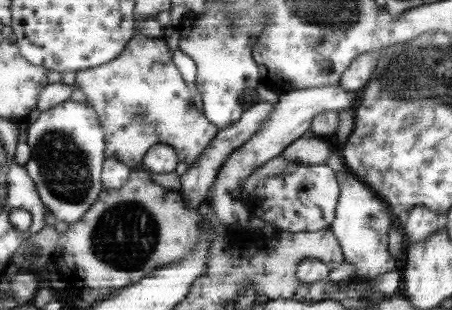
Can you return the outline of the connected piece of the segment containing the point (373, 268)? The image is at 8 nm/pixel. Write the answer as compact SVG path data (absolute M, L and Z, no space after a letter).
M337 172L341 195L337 201L336 217L328 228L337 236L344 255L344 262L354 266L354 279L376 280L378 276L396 269L396 258L388 251L388 233L392 217L388 207L354 175Z

